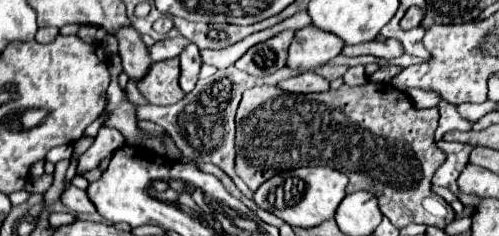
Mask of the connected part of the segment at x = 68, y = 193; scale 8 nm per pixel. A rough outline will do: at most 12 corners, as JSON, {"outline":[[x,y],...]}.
{"outline":[[68,186],[62,204],[78,214],[92,214],[96,208],[86,192]]}

